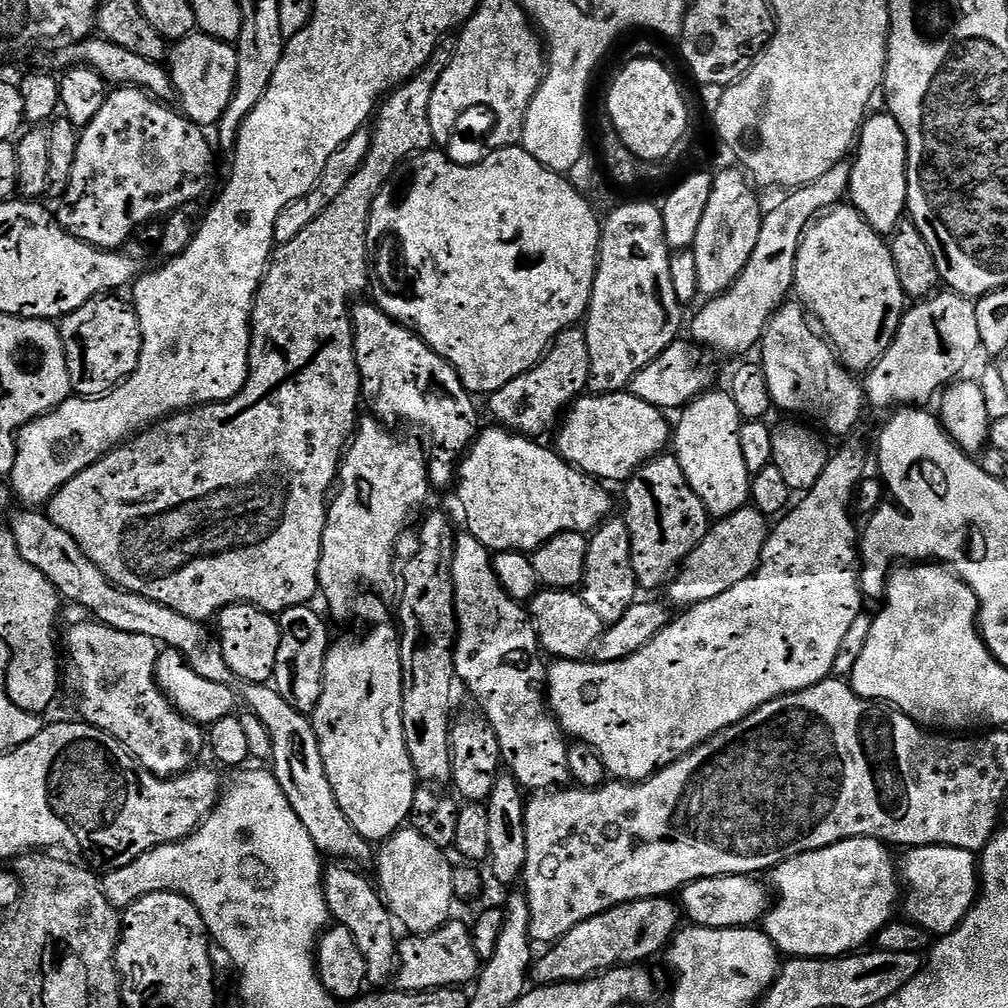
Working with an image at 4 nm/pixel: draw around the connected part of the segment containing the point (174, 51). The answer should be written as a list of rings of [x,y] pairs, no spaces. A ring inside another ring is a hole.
[[[193,34],[184,40],[177,40],[170,48],[170,71],[175,99],[180,99],[178,108],[188,119],[201,126],[219,125],[226,106],[230,106],[236,75],[238,58],[235,47],[229,41],[215,40],[212,36]]]

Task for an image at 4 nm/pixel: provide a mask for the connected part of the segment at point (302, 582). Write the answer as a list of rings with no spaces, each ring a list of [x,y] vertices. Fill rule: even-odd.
[[[448,42],[441,43],[437,47],[436,53],[425,62],[423,68],[416,73],[415,76],[410,77],[404,84],[394,92],[389,92],[386,99],[379,105],[378,119],[375,121],[376,128],[372,132],[372,145],[366,154],[366,158],[362,162],[362,166],[357,172],[352,175],[350,182],[346,182],[346,186],[342,190],[342,194],[338,194],[338,198],[334,198],[334,202],[330,202],[330,206],[326,206],[326,210],[322,210],[322,214],[318,214],[318,218],[314,218],[314,222],[310,222],[310,226],[306,226],[306,230],[302,230],[302,234],[298,234],[298,238],[290,238],[290,242],[279,245],[273,251],[272,258],[268,266],[268,271],[264,273],[264,281],[260,283],[260,288],[256,292],[256,301],[252,304],[252,341],[250,342],[250,350],[248,351],[248,377],[242,386],[242,390],[233,400],[219,400],[216,404],[201,404],[198,408],[190,408],[182,412],[177,412],[171,416],[167,416],[164,420],[159,420],[158,423],[152,425],[151,428],[145,428],[142,432],[137,432],[135,436],[124,441],[119,448],[114,448],[107,452],[105,456],[98,462],[94,462],[86,470],[82,470],[82,474],[78,474],[74,478],[70,478],[70,482],[66,482],[66,486],[54,493],[52,499],[47,501],[46,515],[49,520],[54,522],[54,526],[58,526],[62,530],[66,530],[66,534],[70,534],[74,538],[74,542],[78,542],[78,546],[83,552],[88,555],[88,560],[94,562],[94,566],[98,566],[98,570],[102,574],[106,574],[106,578],[111,580],[118,588],[125,588],[127,592],[137,592],[140,596],[150,598],[154,602],[164,604],[167,608],[173,608],[178,614],[182,614],[191,620],[199,620],[201,622],[208,622],[208,619],[215,617],[224,608],[228,608],[231,604],[253,604],[254,607],[262,609],[263,612],[270,612],[279,614],[288,608],[293,608],[299,604],[308,604],[312,602],[315,596],[318,596],[318,589],[320,586],[320,551],[322,550],[322,534],[326,526],[326,518],[328,517],[328,504],[326,497],[333,491],[334,485],[338,480],[338,473],[340,471],[340,461],[358,428],[358,415],[356,416],[356,407],[359,409],[362,404],[362,397],[360,394],[360,371],[356,365],[356,338],[354,329],[352,327],[352,317],[350,309],[357,299],[356,296],[360,291],[367,289],[370,284],[370,245],[368,243],[368,223],[370,222],[370,214],[374,206],[374,198],[378,198],[378,194],[382,190],[382,186],[386,186],[386,182],[394,175],[396,169],[401,164],[412,159],[417,154],[423,154],[433,147],[434,141],[432,138],[432,131],[430,130],[430,98],[434,86],[438,86],[438,78],[442,78],[442,74],[446,70],[446,66],[450,66],[452,61],[452,53],[454,51],[453,45]]]

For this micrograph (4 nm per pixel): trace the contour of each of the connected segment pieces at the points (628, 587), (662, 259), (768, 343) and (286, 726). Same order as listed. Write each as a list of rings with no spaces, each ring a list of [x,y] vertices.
[[[609,518],[591,533],[586,550],[586,570],[582,595],[586,606],[602,618],[604,625],[618,622],[632,604],[637,603],[638,585],[634,566],[632,565],[632,543],[628,533],[628,525],[620,518]]]
[[[624,204],[621,208],[616,208],[609,214],[608,220],[603,221],[602,231],[600,233],[600,259],[596,265],[596,281],[592,287],[592,302],[588,305],[588,315],[586,325],[583,329],[584,340],[588,344],[588,353],[590,354],[590,374],[588,382],[591,391],[596,394],[605,392],[619,392],[627,389],[631,385],[633,378],[639,374],[651,360],[657,360],[658,357],[671,344],[677,343],[680,332],[680,311],[682,305],[680,299],[674,294],[674,285],[670,283],[670,249],[666,238],[664,237],[664,214],[659,207],[652,204]]]
[[[788,302],[769,320],[768,327],[764,330],[762,343],[758,348],[761,360],[759,363],[762,365],[773,405],[784,412],[801,412],[804,416],[813,416],[828,428],[834,427],[840,416],[840,428],[848,432],[859,422],[860,411],[866,408],[864,393],[861,385],[852,381],[855,380],[853,373],[838,362],[832,345],[815,327],[812,329],[808,325],[807,319],[809,317],[799,303]]]
[[[271,683],[244,684],[239,689],[238,696],[243,703],[244,700],[248,703],[247,711],[251,715],[257,716],[262,722],[262,726],[266,726],[266,734],[270,734],[270,746],[272,747],[270,771],[275,776],[278,786],[282,786],[282,790],[286,794],[286,802],[290,802],[294,814],[298,814],[298,822],[302,822],[302,826],[306,826],[306,834],[310,834],[310,842],[314,842],[316,849],[325,857],[336,856],[332,858],[339,858],[344,862],[368,859],[371,861],[374,856],[373,845],[366,838],[362,838],[362,834],[358,834],[358,830],[354,830],[354,826],[350,826],[350,818],[346,818],[346,814],[342,814],[342,806],[338,806],[338,798],[334,798],[334,790],[330,786],[330,778],[326,778],[322,750],[318,746],[318,738],[311,719],[305,713],[294,710],[294,706],[290,706],[290,702],[286,702],[286,698],[282,698],[282,694],[278,694],[278,690]]]

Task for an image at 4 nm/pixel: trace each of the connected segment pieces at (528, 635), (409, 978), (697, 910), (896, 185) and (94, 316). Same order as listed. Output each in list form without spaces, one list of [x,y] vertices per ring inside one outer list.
[[[471,534],[457,535],[452,549],[452,590],[456,600],[456,679],[465,684],[476,695],[480,708],[484,711],[483,719],[497,736],[501,748],[503,767],[519,782],[520,787],[536,794],[559,789],[569,783],[568,750],[569,741],[560,727],[560,721],[552,714],[546,703],[546,685],[548,670],[542,655],[536,630],[532,626],[529,613],[524,612],[517,601],[511,600],[502,590],[492,568],[493,557],[488,548],[478,542]]]
[[[453,918],[430,934],[425,936],[408,934],[399,941],[394,984],[402,992],[459,988],[471,985],[479,977],[481,967],[480,955],[472,945],[471,927],[467,923],[463,924],[459,918]]]
[[[715,876],[714,878],[702,878],[690,882],[679,893],[678,900],[682,905],[682,912],[685,917],[688,916],[693,925],[702,928],[746,928],[756,926],[763,921],[770,907],[770,892],[767,887],[763,888],[759,884],[759,879],[747,876]]]
[[[890,114],[883,115],[869,115],[858,133],[848,191],[851,207],[867,224],[875,232],[891,234],[905,219],[908,206],[908,147],[898,122]]]
[[[119,295],[98,296],[59,321],[66,366],[70,370],[72,390],[77,397],[106,396],[136,373],[144,345],[142,330],[135,307],[127,299],[119,300],[116,296]]]

